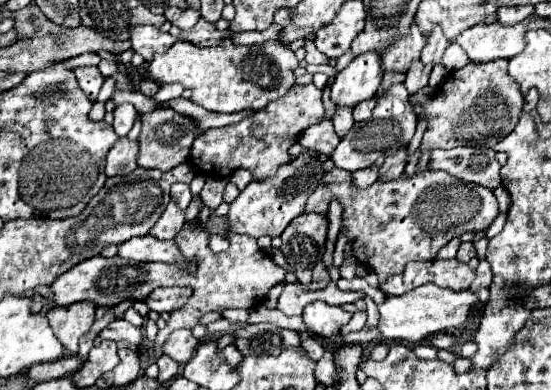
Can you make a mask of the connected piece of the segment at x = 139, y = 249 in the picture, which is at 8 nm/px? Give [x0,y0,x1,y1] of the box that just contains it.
[117,235,185,263]

